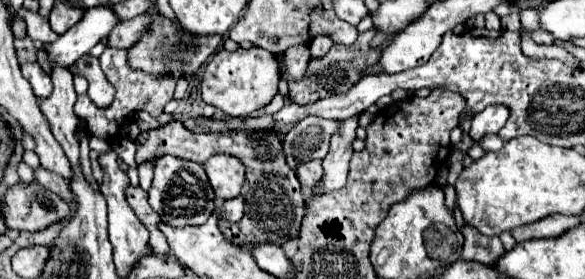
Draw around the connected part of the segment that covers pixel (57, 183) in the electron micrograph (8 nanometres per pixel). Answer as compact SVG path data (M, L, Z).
M43 167L35 169L35 179L37 179L37 183L41 183L45 189L57 193L61 199L71 201L71 203L75 201L75 195L71 193L71 187L69 187L69 181L67 181L67 179L59 177L59 175L43 169Z

